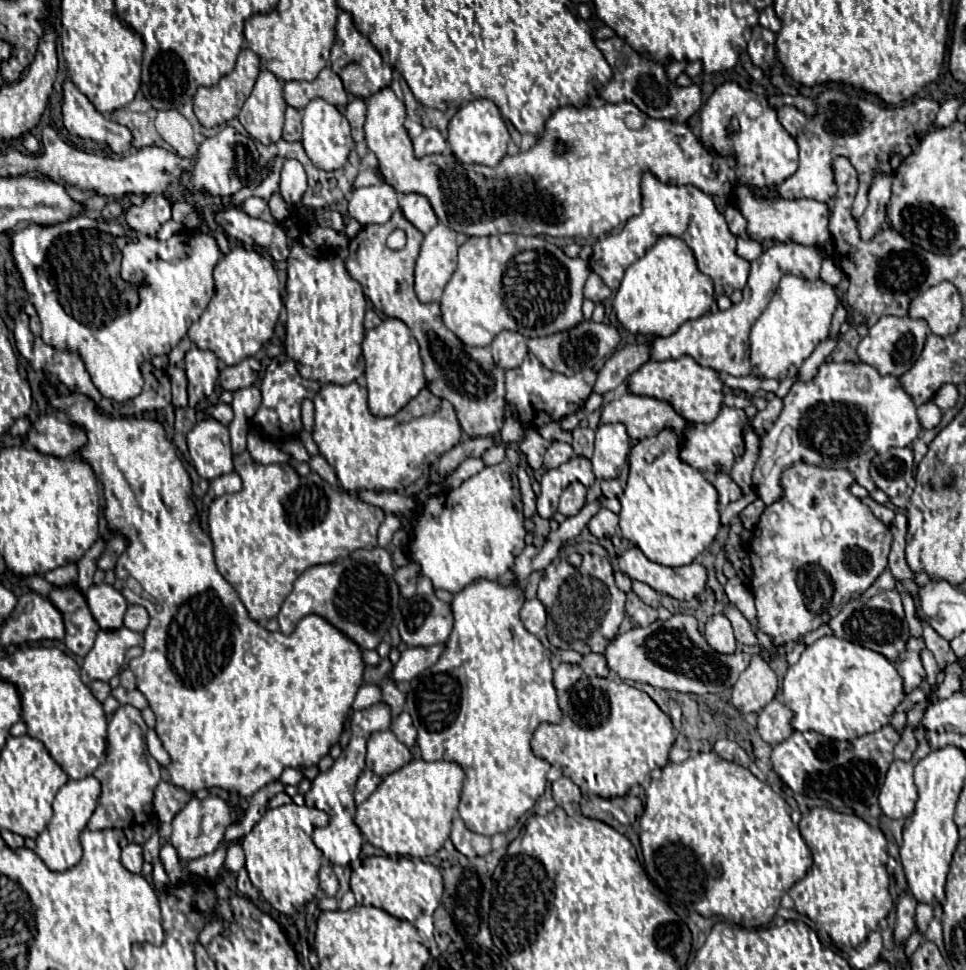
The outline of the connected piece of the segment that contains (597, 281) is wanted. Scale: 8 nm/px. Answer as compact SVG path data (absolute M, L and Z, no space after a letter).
M591 272L587 284L585 284L585 298L593 300L593 302L603 302L611 296L611 290L603 284L603 280Z

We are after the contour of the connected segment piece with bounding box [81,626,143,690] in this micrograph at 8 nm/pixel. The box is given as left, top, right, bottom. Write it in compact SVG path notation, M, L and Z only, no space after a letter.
M125 626L117 630L101 630L97 634L93 650L85 656L81 668L81 680L89 686L95 680L109 682L109 678L118 675L125 689L135 689L136 679L133 672L128 668L122 670L121 664L125 660L125 652L133 646L141 646L141 642L143 642L143 634L131 632Z

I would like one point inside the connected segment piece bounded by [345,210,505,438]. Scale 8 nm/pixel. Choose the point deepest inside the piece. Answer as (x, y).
(467, 376)

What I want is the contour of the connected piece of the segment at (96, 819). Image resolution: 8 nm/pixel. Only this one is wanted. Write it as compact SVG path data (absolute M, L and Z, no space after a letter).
M119 706L109 722L107 736L107 758L93 772L93 776L101 782L103 790L99 796L97 810L93 812L87 828L89 830L105 830L105 828L125 828L129 824L145 824L151 820L151 802L153 790L159 784L149 770L145 756L145 736L137 726L139 710L133 706Z

